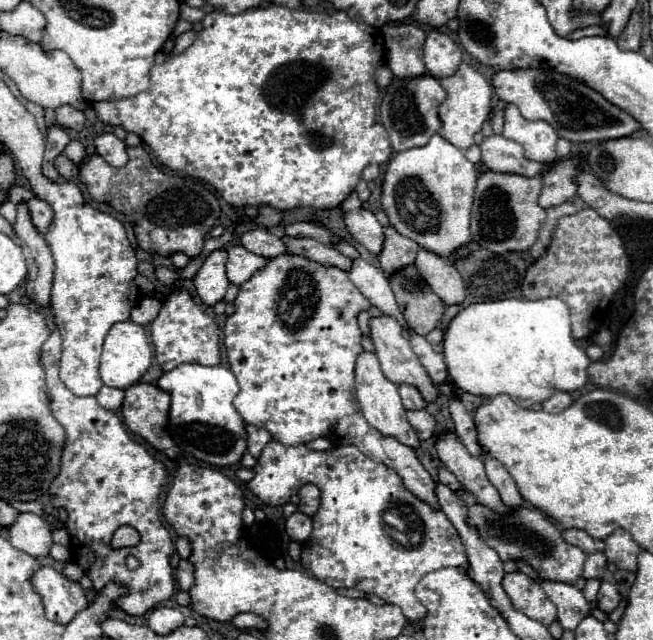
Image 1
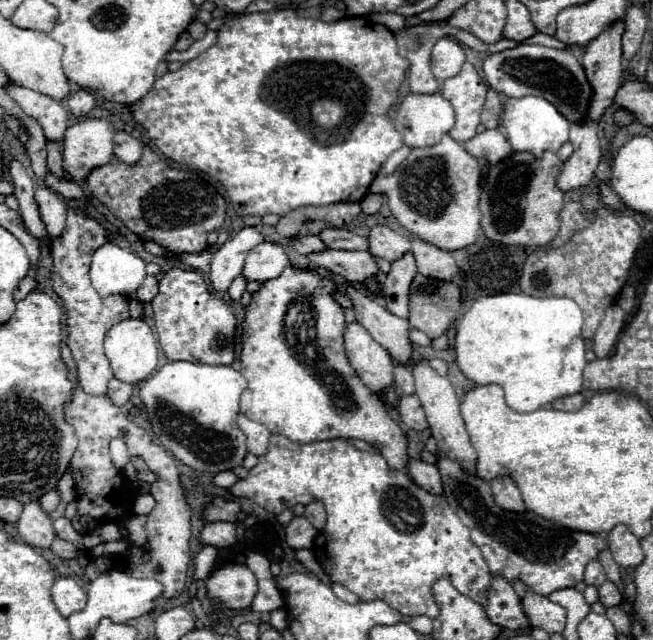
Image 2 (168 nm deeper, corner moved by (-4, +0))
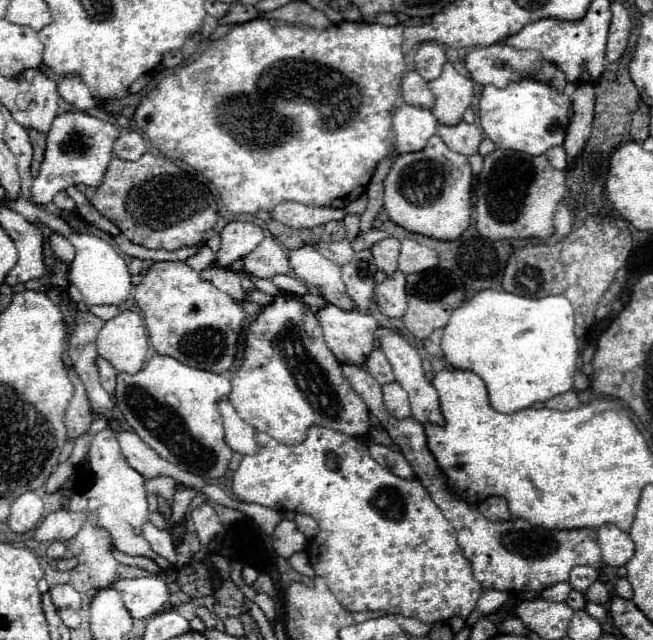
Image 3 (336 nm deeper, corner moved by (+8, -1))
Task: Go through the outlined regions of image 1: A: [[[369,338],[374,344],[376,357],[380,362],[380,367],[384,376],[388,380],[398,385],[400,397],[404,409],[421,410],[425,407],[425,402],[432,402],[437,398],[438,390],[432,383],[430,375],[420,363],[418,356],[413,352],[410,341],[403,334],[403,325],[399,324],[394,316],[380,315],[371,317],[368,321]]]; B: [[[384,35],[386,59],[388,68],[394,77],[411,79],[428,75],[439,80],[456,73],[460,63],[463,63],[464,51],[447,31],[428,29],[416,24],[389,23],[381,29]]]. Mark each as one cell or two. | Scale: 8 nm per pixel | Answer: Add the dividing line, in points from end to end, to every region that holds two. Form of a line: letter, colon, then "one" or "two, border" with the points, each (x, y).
A: two, border (398, 385), (402, 382), (413, 385), (426, 401)
B: two, border (428, 29), (422, 47), (422, 61), (427, 72)

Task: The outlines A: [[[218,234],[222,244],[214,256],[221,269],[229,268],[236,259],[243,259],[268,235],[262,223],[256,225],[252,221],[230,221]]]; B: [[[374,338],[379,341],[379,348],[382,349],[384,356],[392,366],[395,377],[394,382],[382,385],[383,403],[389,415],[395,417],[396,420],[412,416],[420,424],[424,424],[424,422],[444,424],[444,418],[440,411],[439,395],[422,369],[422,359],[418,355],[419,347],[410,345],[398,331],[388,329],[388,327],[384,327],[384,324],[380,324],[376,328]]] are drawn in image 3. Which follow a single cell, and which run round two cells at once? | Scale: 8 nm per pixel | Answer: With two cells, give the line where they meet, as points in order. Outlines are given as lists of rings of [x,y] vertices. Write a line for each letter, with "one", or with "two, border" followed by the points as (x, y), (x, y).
A: one
B: two, border (395, 379), (408, 396), (411, 415)

